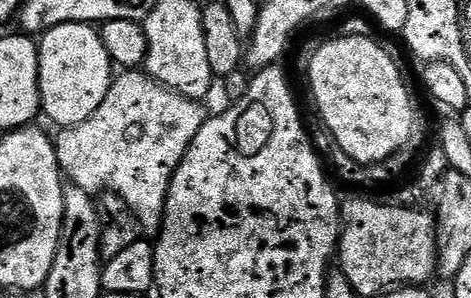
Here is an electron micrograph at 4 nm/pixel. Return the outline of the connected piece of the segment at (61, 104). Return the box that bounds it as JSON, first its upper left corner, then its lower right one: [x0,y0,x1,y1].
[38,23,114,129]

